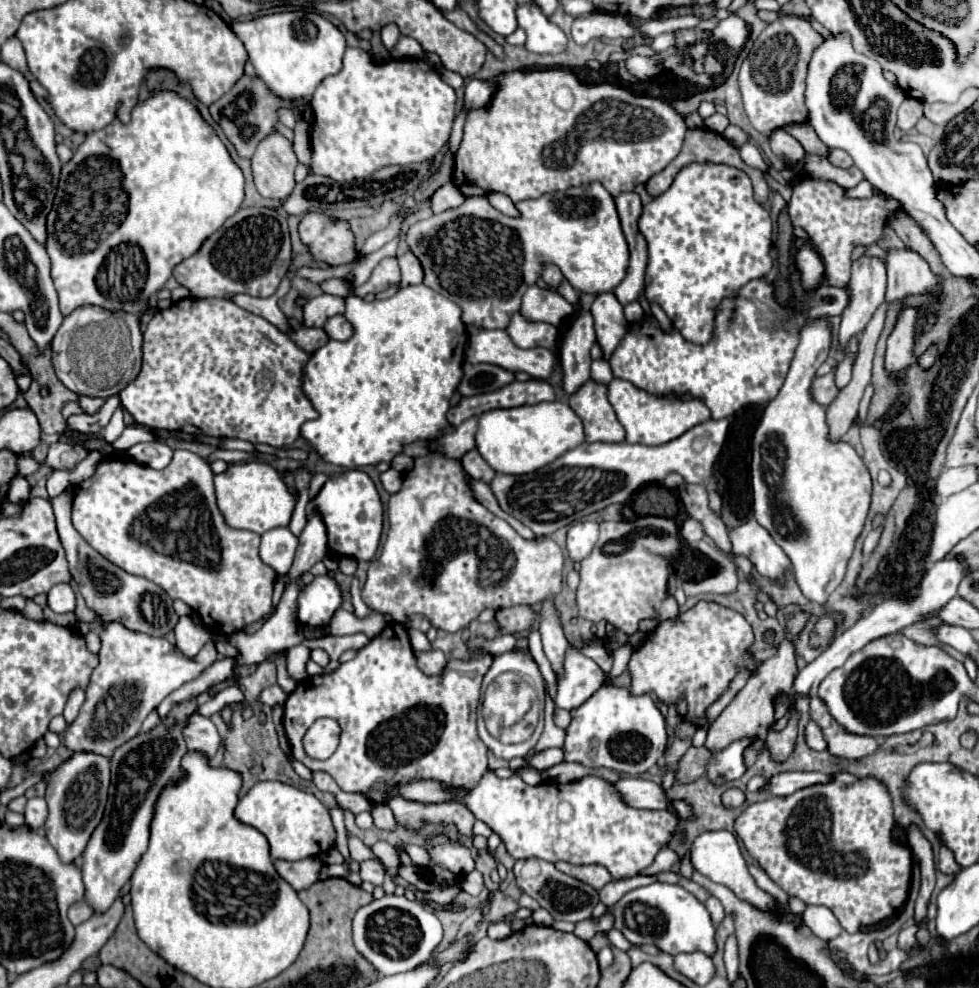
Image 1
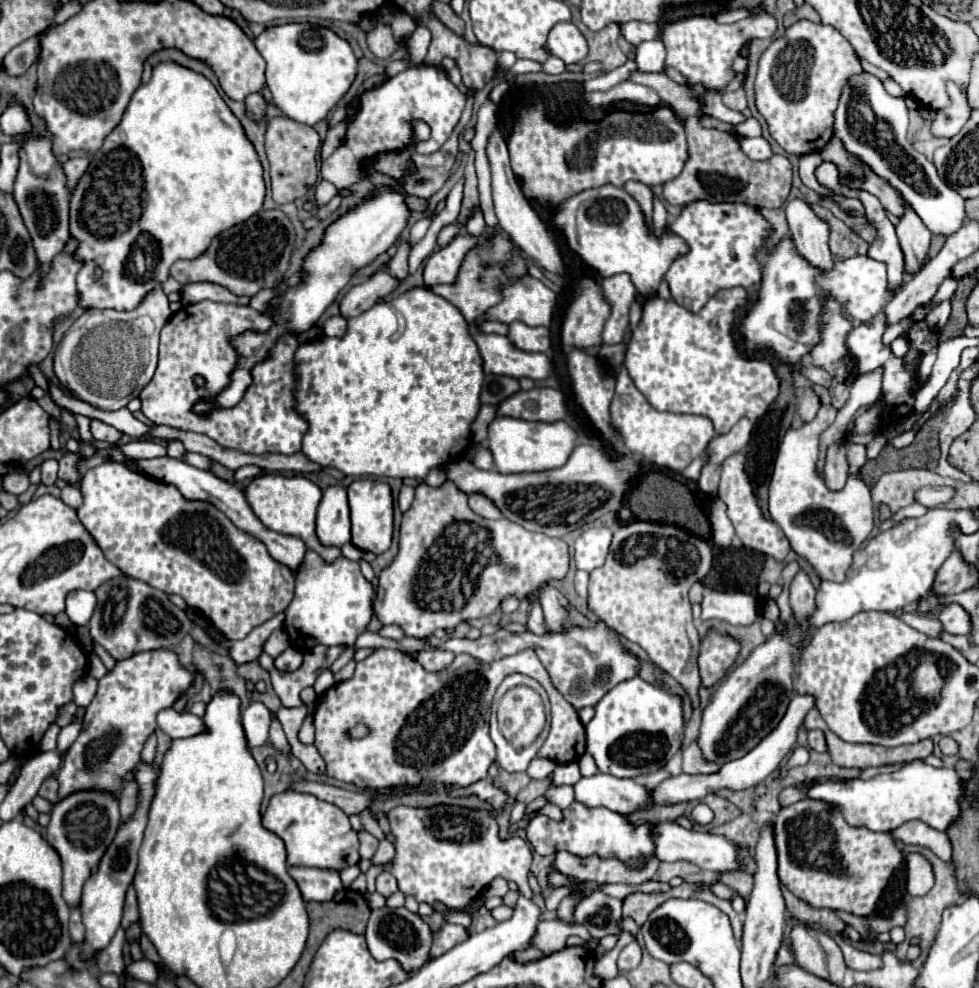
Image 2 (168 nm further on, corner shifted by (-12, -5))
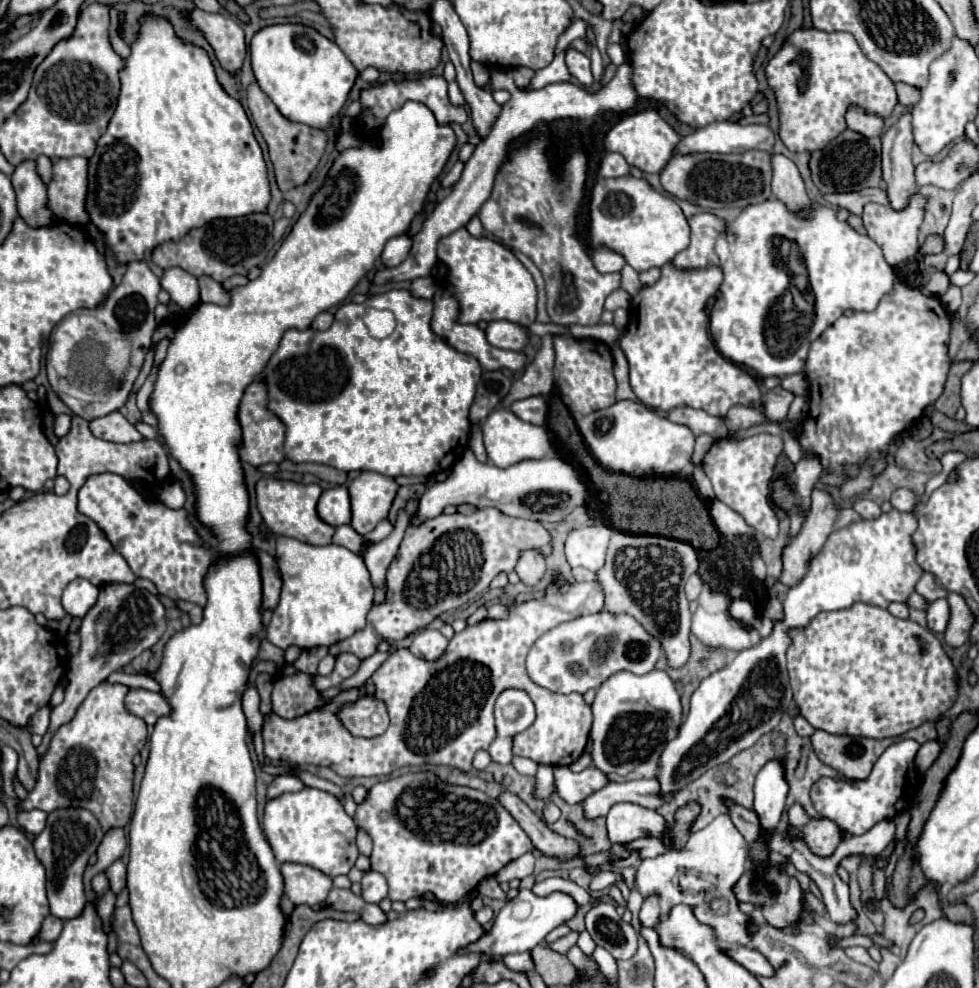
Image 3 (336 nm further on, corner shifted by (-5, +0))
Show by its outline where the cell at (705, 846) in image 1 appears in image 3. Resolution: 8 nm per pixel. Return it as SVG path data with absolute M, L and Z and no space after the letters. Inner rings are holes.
M616 803L606 815L608 837L612 843L630 843L640 837L652 837L668 829L664 817L656 811L634 805L634 803Z

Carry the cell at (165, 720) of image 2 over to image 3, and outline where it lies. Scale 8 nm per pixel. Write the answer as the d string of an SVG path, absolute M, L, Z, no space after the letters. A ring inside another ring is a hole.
M128 689L124 705L132 715L144 719L148 725L154 725L158 717L168 713L168 703L164 697L148 689Z

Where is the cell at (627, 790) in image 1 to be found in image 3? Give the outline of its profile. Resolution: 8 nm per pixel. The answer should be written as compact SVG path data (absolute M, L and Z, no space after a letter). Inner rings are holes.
M554 767L554 785L556 793L566 803L580 803L588 793L602 789L608 783L606 775L596 767L586 767L580 773L570 771L570 767Z

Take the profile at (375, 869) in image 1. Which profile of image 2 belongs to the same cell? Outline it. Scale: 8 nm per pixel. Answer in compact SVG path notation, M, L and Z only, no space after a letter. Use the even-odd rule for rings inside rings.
M381 872L381 874L377 876L377 892L383 894L385 898L389 898L393 892L397 892L397 880L393 878L393 874Z

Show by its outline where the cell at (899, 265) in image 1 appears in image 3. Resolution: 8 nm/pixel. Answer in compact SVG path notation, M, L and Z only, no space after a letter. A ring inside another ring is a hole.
M910 107L904 115L886 129L882 135L882 173L890 197L890 207L900 209L908 201L908 193L916 193L914 185L914 165L912 165L912 127L910 127Z

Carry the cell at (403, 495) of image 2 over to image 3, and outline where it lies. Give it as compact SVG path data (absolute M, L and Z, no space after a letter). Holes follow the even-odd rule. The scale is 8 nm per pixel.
M400 511L398 521L394 525L394 531L384 541L366 549L364 563L370 571L370 581L372 581L374 587L380 587L380 589L386 587L386 571L388 571L392 559L398 553L398 545L400 545L402 537L404 537L404 531L408 527L408 519L410 519L410 515L406 511Z

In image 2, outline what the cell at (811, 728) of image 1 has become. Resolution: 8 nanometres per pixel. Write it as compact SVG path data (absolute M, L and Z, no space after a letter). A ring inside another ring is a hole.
M809 730L809 746L815 752L827 752L827 742L825 742L825 734L821 730Z

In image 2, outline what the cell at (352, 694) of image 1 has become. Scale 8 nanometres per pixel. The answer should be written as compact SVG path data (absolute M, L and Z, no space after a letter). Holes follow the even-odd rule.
M379 648L371 656L367 656L363 662L357 662L355 674L349 680L331 686L317 700L317 706L313 712L315 748L319 750L321 758L327 764L327 774L341 782L355 784L357 788L371 788L371 790L381 790L381 788L401 786L401 784L415 784L413 780L421 780L429 784L467 786L471 782L477 782L479 778L485 778L489 766L495 762L495 746L489 738L487 706L491 708L491 700L497 686L503 682L505 676L513 672L521 672L535 678L547 690L549 700L551 700L551 732L543 748L539 750L539 756L551 758L559 764L579 760L585 752L585 734L583 734L585 728L577 716L577 710L553 686L545 666L539 662L533 650L517 652L513 656L485 664L485 668L483 668L483 662L475 662L475 658L467 654L459 654L455 656L455 660L451 662L447 670L429 674L409 654L401 650ZM357 724L367 726L369 734L361 740L349 740L347 730Z

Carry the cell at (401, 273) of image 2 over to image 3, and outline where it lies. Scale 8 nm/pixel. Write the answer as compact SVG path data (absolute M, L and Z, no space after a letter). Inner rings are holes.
M406 235L392 237L392 239L384 245L382 263L384 263L386 267L396 267L396 265L400 265L400 263L408 257L410 247L412 247L412 239L410 239L410 237L406 237Z

